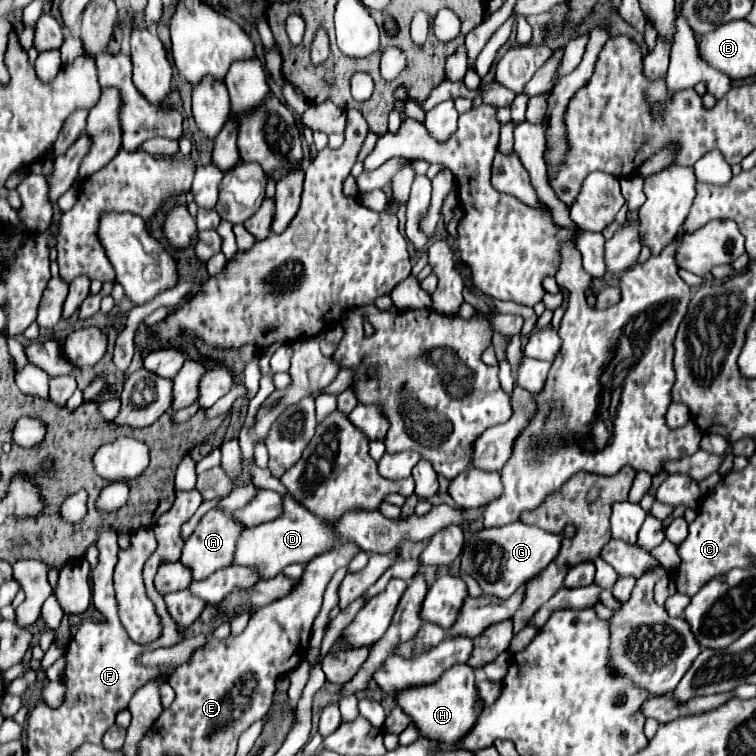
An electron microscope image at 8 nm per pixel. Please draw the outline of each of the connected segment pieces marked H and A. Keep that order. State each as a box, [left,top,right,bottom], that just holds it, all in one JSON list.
[[396,664,484,746],[180,508,242,580]]

